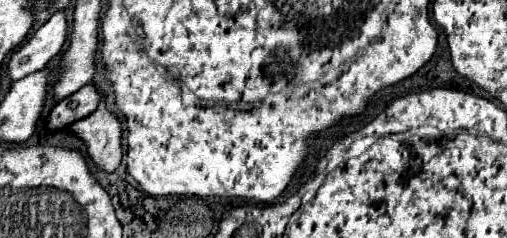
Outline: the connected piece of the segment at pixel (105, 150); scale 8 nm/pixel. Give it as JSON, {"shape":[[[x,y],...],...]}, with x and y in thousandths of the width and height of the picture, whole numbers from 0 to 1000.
{"shape":[[[195,454],[183,479],[152,504],[136,538],[172,613],[187,689],[211,723],[223,723],[239,689],[239,504],[211,454]]]}

